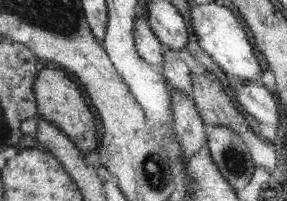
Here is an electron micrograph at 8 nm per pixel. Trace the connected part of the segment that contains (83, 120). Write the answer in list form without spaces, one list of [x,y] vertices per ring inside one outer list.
[[[53,68],[40,70],[34,92],[38,102],[39,114],[57,125],[77,146],[87,154],[97,150],[97,118],[95,112],[89,108],[85,94],[81,92],[81,86],[71,80],[73,76],[68,71]]]

